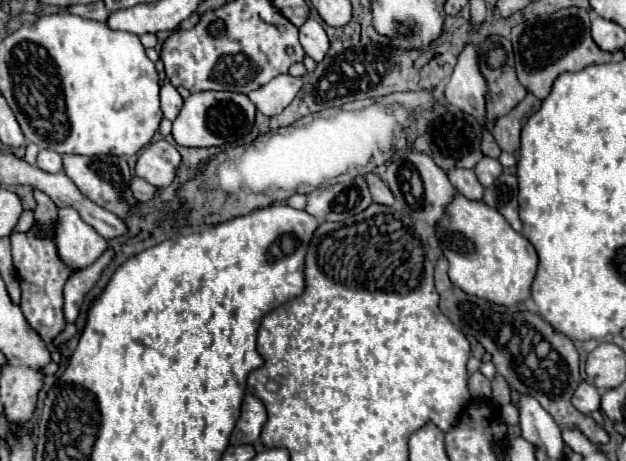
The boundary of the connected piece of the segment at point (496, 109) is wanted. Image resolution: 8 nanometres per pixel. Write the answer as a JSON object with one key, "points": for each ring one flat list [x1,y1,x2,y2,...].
{"points":[[511,61,499,69,483,67,483,75,489,83,487,121,495,123,499,117,507,115,519,101,523,101,527,91,523,89,523,85,519,85]]}

